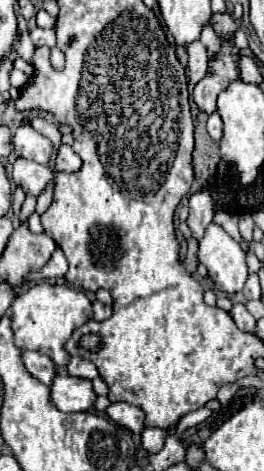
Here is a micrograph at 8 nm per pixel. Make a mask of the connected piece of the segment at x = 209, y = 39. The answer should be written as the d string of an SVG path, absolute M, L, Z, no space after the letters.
M209 21L203 31L201 31L201 39L199 39L205 47L207 47L207 55L209 59L217 59L217 51L221 51L221 41L219 41L219 35L213 31L213 23Z

